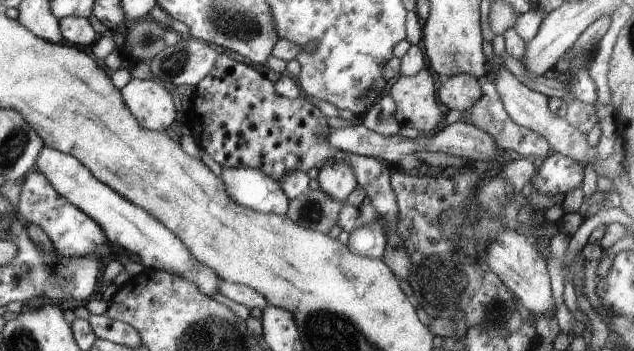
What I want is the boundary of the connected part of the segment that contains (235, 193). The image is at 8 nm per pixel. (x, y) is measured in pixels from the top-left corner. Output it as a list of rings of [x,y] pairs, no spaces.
[[[223,166],[220,178],[234,202],[258,212],[286,216],[289,200],[281,186],[260,169]]]

